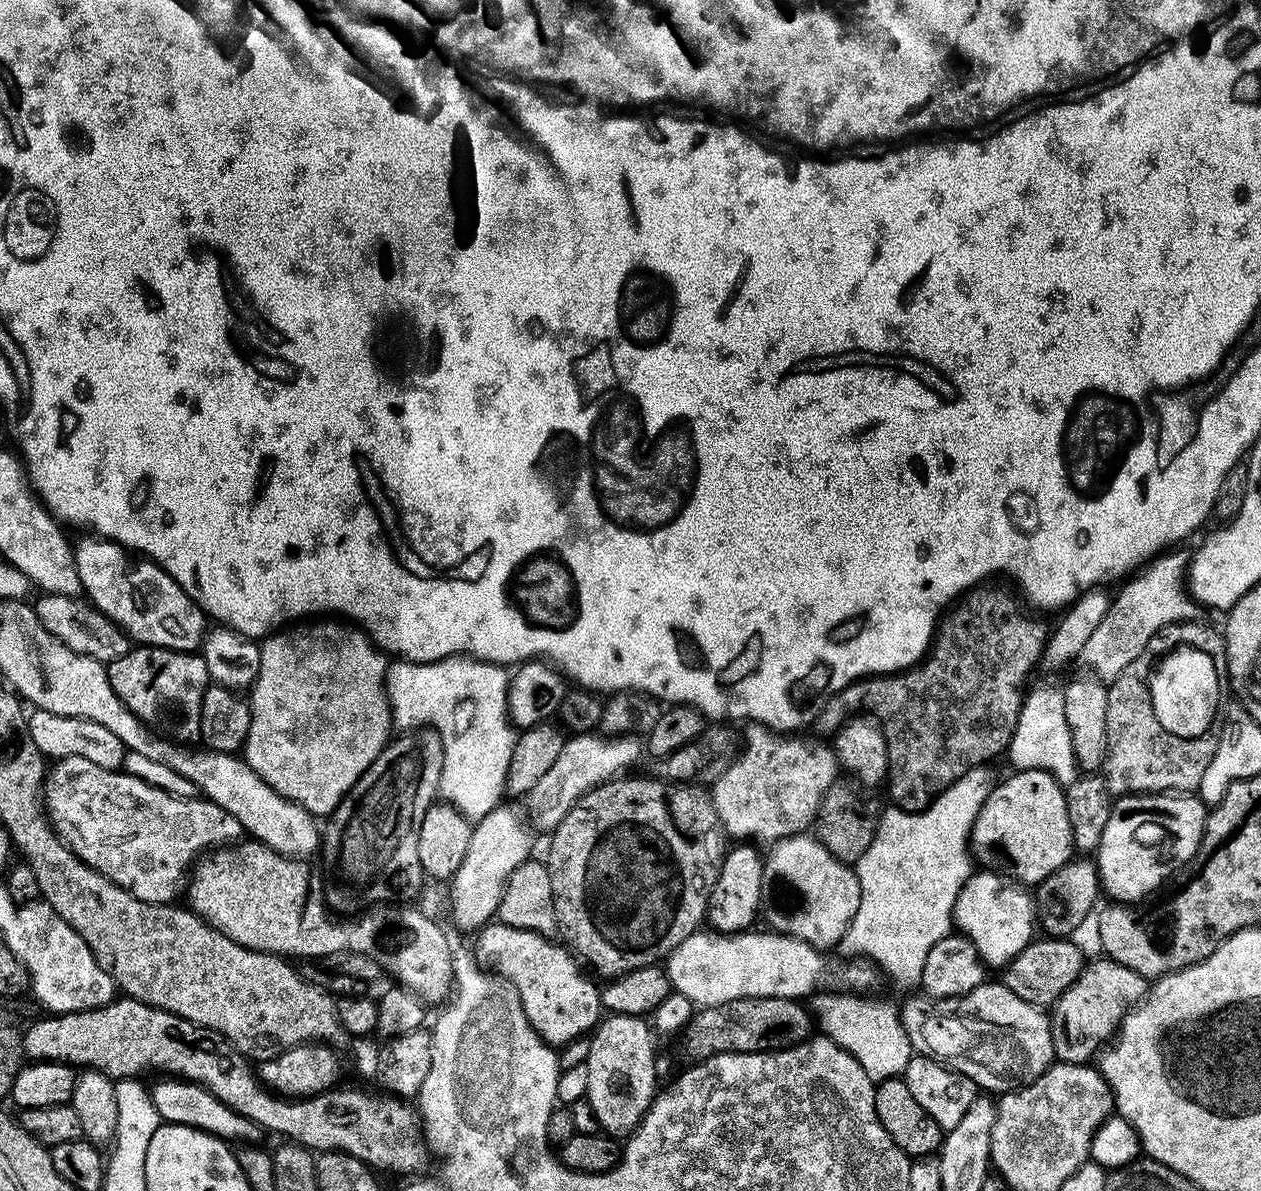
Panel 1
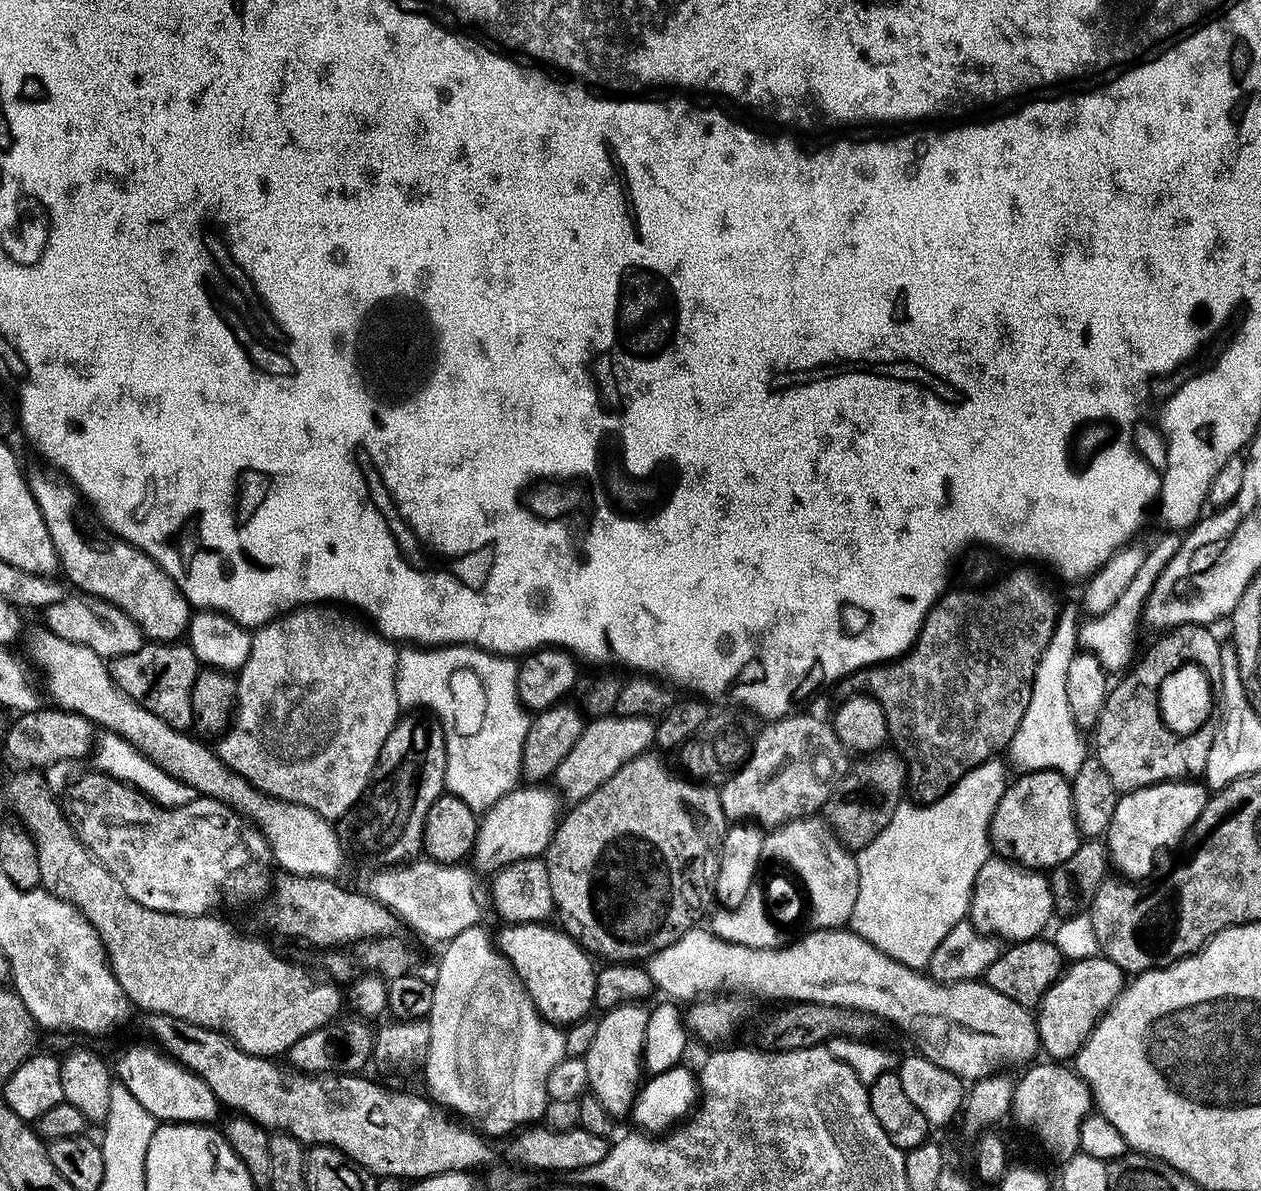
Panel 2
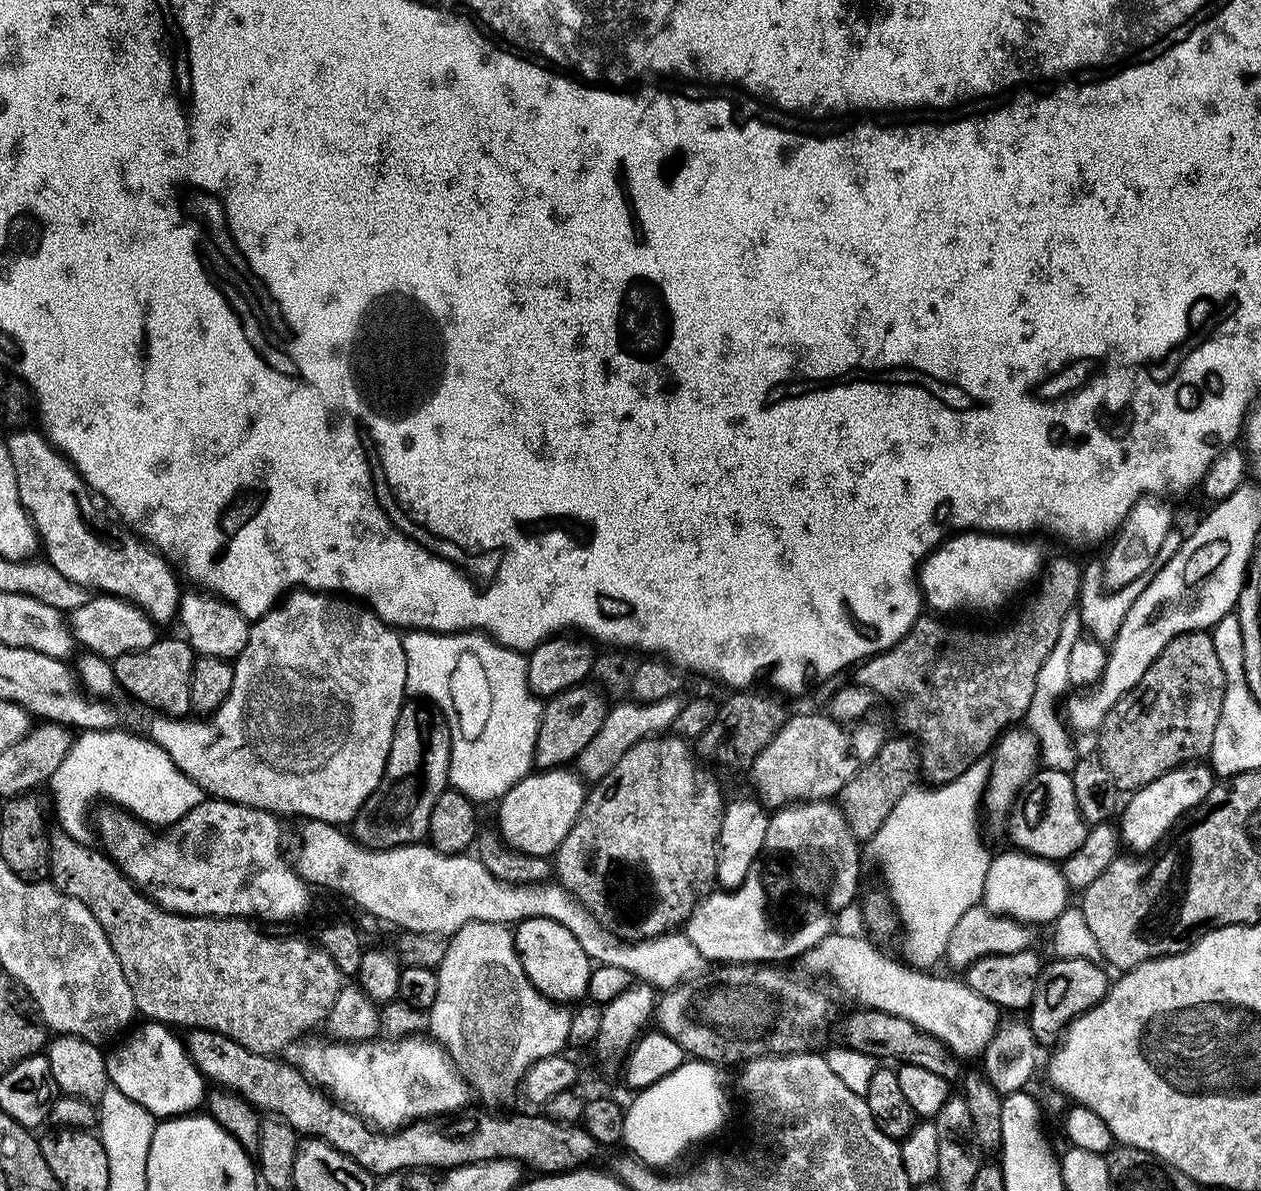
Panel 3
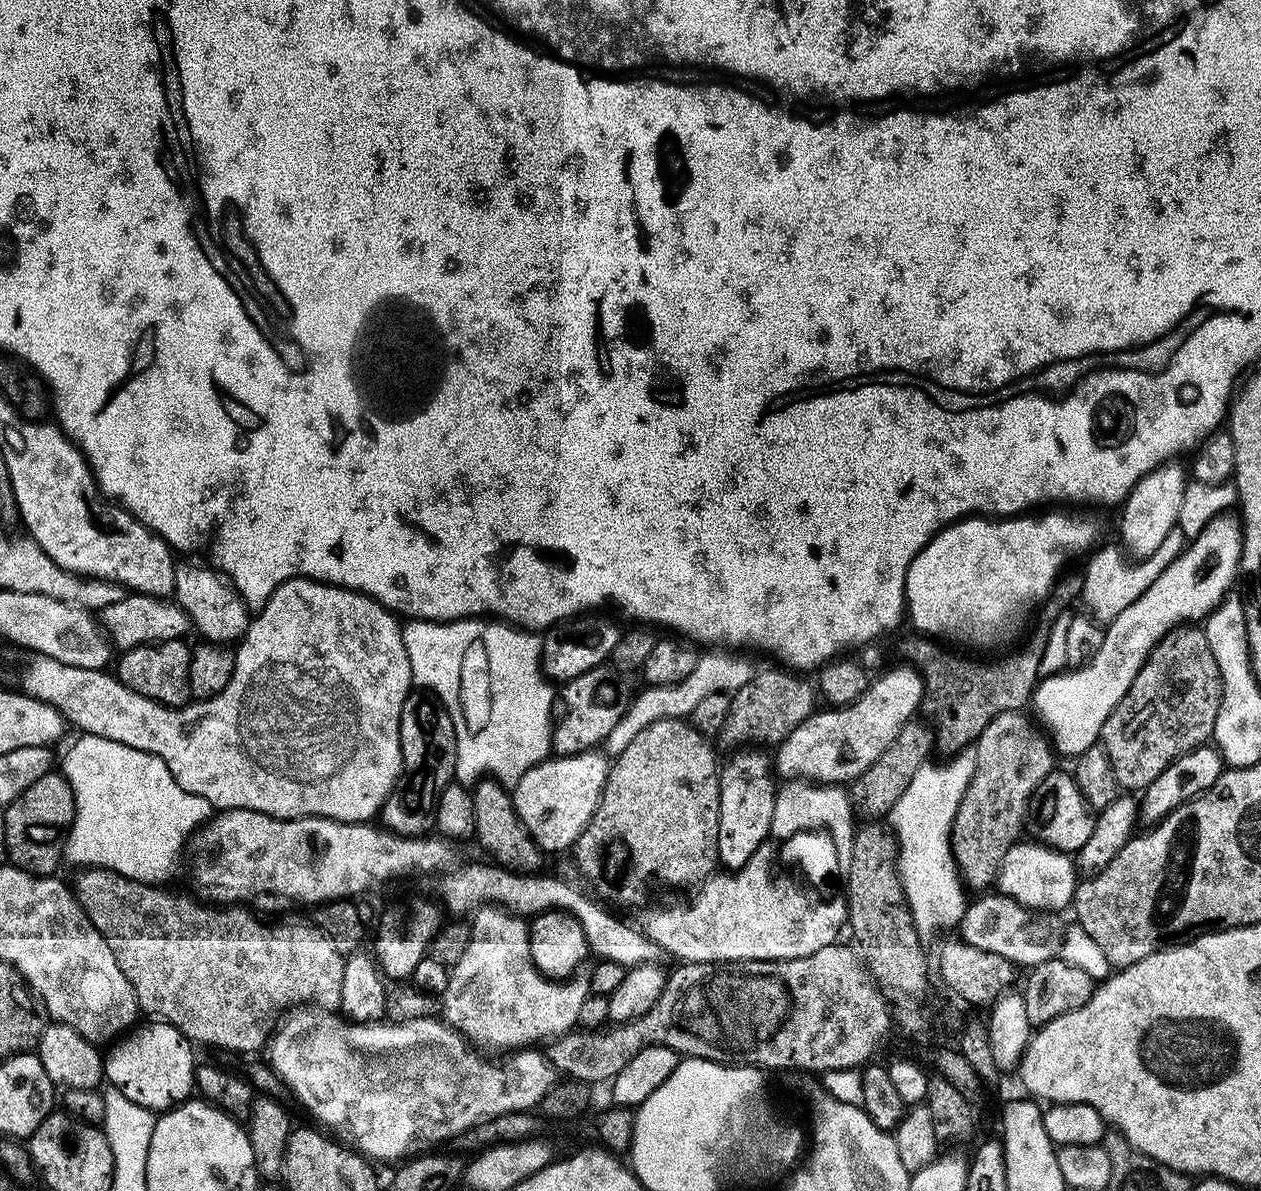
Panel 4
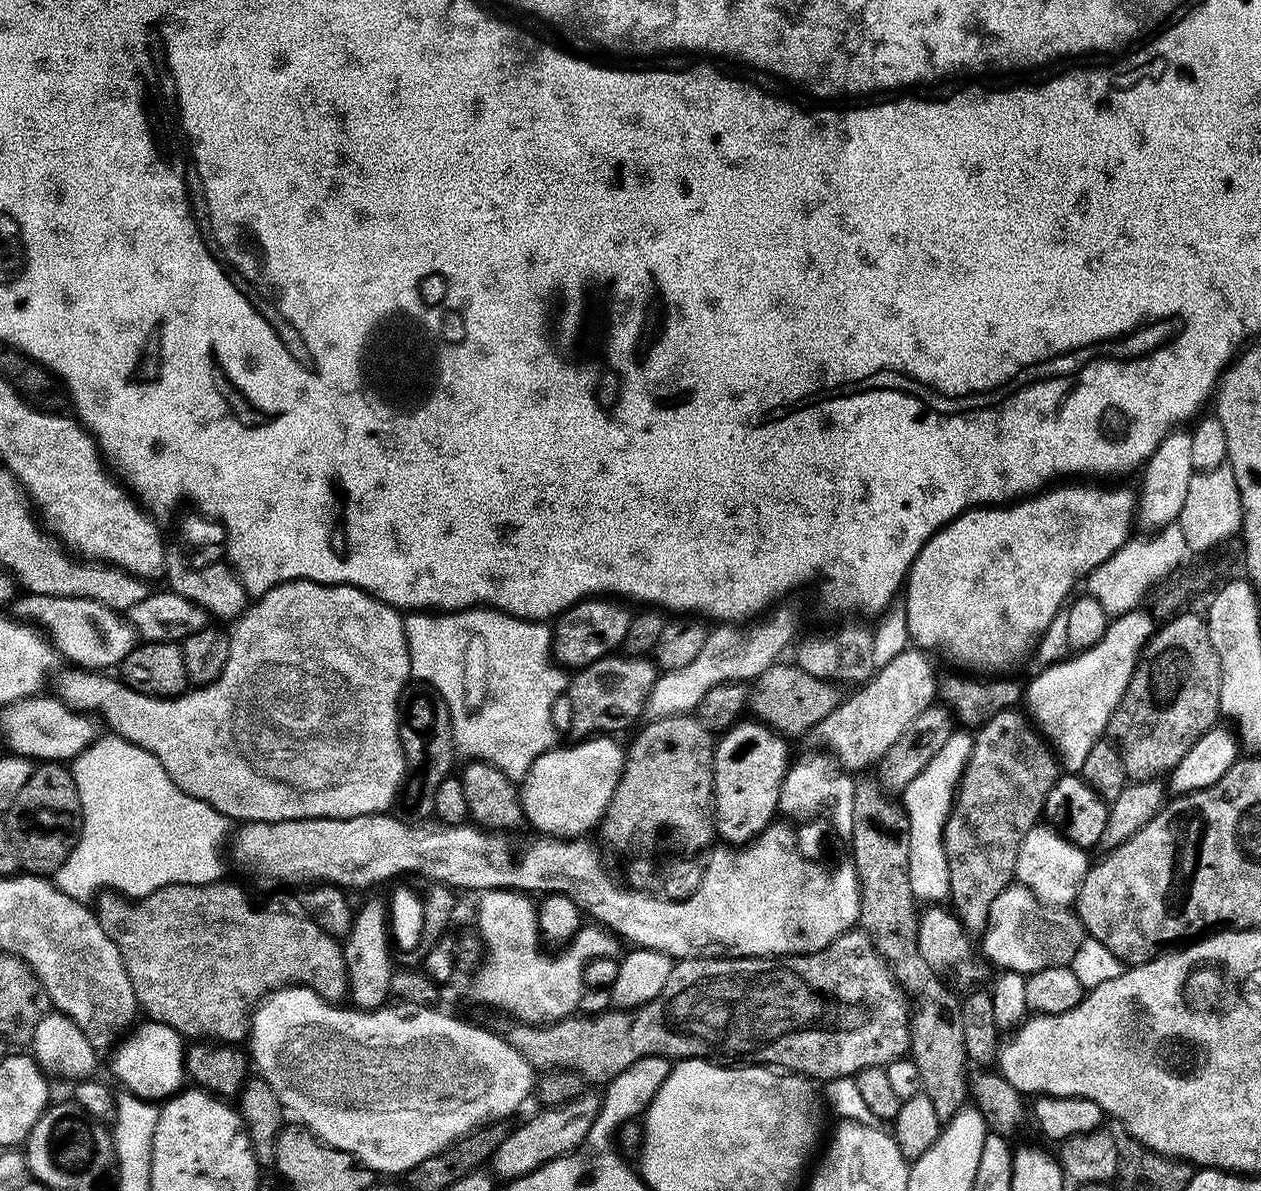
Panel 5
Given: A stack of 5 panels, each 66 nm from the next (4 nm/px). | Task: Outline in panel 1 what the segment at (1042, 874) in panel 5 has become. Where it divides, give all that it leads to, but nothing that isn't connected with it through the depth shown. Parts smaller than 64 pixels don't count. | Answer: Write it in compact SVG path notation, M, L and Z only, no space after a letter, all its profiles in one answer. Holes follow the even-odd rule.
M976 870L968 877L956 899L952 919L959 935L971 942L989 969L1003 969L1032 943L1038 932L1038 913L1033 893L991 870Z

